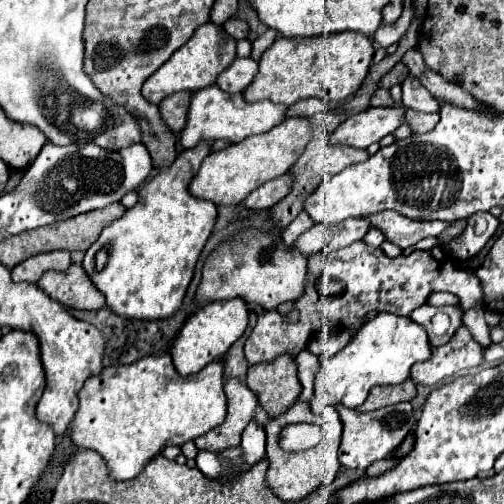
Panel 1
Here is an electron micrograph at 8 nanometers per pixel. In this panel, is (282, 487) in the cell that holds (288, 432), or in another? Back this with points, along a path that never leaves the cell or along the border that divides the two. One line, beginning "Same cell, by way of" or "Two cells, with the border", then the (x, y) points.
Two cells, with the border (279, 438), (279, 446), (283, 450), (289, 452), (308, 450), (309, 448), (314, 448), (315, 446)

